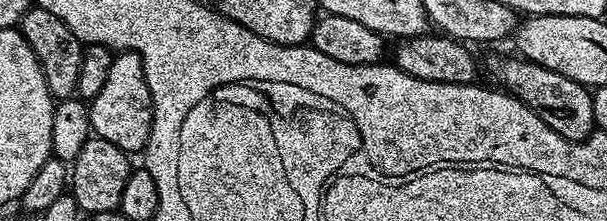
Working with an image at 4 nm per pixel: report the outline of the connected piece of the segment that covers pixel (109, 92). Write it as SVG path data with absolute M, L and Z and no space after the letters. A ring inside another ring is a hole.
M120 51L115 54L112 69L104 81L100 93L89 100L90 129L97 138L112 141L120 150L127 153L145 152L146 142L152 133L151 121L154 119L154 106L144 77L142 58L134 51Z

